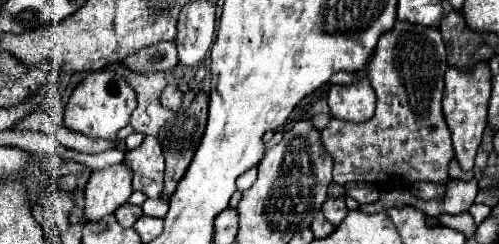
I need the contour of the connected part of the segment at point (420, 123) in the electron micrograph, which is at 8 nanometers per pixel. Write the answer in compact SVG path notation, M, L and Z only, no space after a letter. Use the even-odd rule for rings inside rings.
M397 21L395 27L379 39L373 59L369 63L369 81L377 93L375 115L367 123L343 123L341 119L331 119L329 125L321 131L321 145L333 159L333 181L339 185L347 181L385 183L393 179L399 183L447 183L447 167L453 159L453 145L451 135L447 131L447 123L441 113L445 71L447 59L441 33L431 27Z

